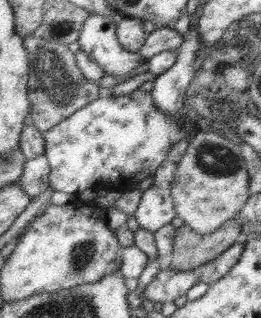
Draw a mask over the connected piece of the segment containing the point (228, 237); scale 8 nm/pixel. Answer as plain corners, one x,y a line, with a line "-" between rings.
232,218
213,233
198,234
184,224
176,230
169,267
174,271
190,271
216,259
239,240
241,227
242,225

